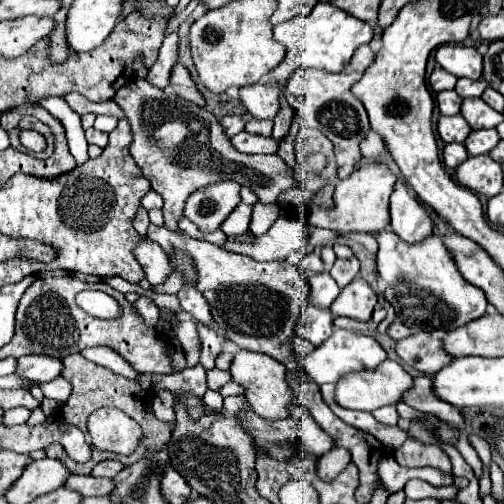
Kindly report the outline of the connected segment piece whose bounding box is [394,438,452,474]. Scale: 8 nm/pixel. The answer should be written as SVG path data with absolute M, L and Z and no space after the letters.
M408 438L400 448L394 450L394 458L400 466L406 466L406 468L432 466L442 470L444 474L452 474L450 458L444 454L440 446L426 446Z

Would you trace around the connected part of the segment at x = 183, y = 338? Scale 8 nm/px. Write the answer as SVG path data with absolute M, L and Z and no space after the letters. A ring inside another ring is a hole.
M182 320L173 331L186 352L187 366L195 366L199 362L201 349L196 323L193 320Z

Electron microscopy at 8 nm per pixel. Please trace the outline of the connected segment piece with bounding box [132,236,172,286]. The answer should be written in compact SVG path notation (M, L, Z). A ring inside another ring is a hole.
M140 236L140 242L134 246L132 252L134 252L136 260L140 262L140 266L144 268L146 278L152 286L164 282L166 276L172 272L168 256L164 254L164 250L156 242L148 240L146 236Z

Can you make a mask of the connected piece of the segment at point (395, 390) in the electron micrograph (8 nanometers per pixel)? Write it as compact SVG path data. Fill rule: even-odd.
M394 360L382 362L382 366L376 366L374 370L364 370L358 374L346 374L346 378L340 378L336 384L336 402L342 408L350 410L366 410L372 412L386 404L398 404L402 400L402 394L412 388L412 376Z

